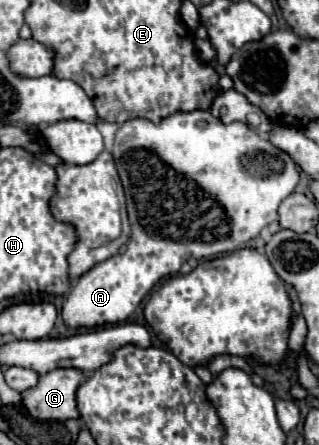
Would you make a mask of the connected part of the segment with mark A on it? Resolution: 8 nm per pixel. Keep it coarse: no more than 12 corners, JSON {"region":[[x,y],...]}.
{"region":[[208,110],[126,120],[132,236],[62,306],[124,322],[278,220],[298,166]]}

